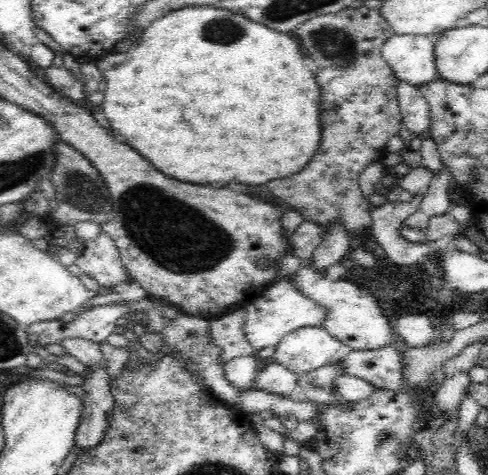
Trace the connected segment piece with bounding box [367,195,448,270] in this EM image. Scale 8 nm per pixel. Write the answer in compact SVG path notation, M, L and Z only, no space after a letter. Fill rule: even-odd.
M414 195L414 198L410 202L390 202L384 203L379 207L374 207L370 215L372 215L372 224L369 226L368 231L374 236L377 244L379 244L385 253L387 254L387 260L389 262L396 264L398 268L402 270L412 270L416 264L422 262L424 258L430 253L438 253L442 251L448 244L444 240L438 240L434 244L426 243L413 243L404 236L400 235L400 224L406 218L410 218L416 210L420 208L422 199L424 195ZM432 246L432 248L430 248Z

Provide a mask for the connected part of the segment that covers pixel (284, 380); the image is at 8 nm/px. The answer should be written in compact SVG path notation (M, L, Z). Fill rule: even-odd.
M271 363L257 374L253 387L274 395L289 396L296 392L298 375L280 363Z

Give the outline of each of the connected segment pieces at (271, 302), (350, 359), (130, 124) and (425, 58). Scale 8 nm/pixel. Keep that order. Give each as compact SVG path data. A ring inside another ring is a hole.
M284 277L268 287L254 302L250 302L245 308L246 317L244 331L248 343L254 351L264 348L276 347L286 334L295 332L305 327L323 327L327 320L326 307L318 305L300 291L296 281L292 277Z
M396 336L390 346L378 350L351 351L341 360L341 374L366 380L376 388L395 394L406 392L408 387L402 376L400 357L400 351L406 347L406 342Z
M217 5L186 6L180 10L168 12L148 25L139 39L132 42L128 50L109 51L94 60L94 64L99 67L104 78L104 100L100 109L108 119L109 129L114 135L124 136L128 146L132 146L156 170L160 170L162 174L170 178L192 182L192 184L206 184L206 186L216 186L218 182L226 186L232 180L238 184L256 186L256 184L264 184L276 178L286 178L300 172L311 161L310 158L316 154L320 146L320 126L316 126L320 124L320 110L318 110L320 88L316 84L314 72L304 64L304 54L300 52L298 44L300 43L287 33L272 30L265 24L258 24L241 14L218 8Z
M420 34L396 35L390 36L382 46L384 60L393 70L401 82L413 84L416 88L422 87L422 84L428 84L432 80L436 80L436 63L435 63L435 39L424 38Z

